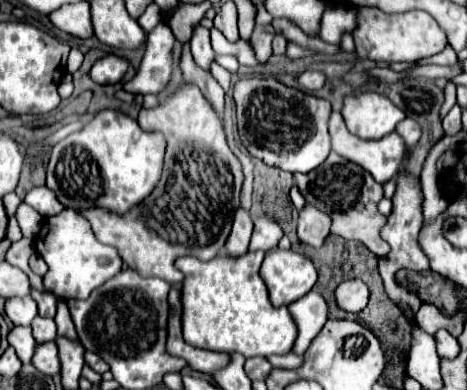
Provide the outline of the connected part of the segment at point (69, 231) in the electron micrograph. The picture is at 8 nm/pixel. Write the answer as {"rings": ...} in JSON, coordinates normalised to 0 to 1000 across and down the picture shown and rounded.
{"rings":[[[137,536],[133,546],[103,556],[73,613],[73,633],[103,679],[94,731],[120,756],[133,756],[133,767],[184,767],[201,736],[227,726],[227,715],[244,710],[261,685],[253,644],[240,628],[214,623],[193,567],[158,536]]]}

